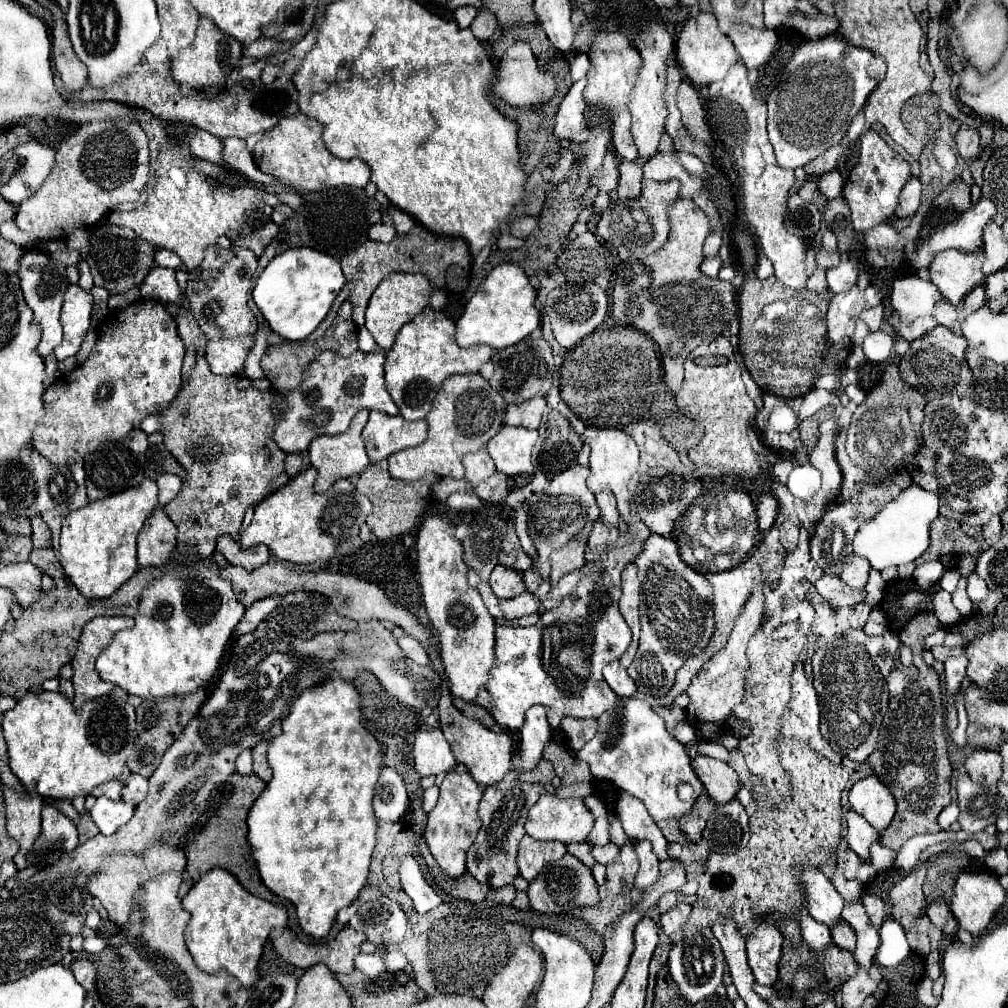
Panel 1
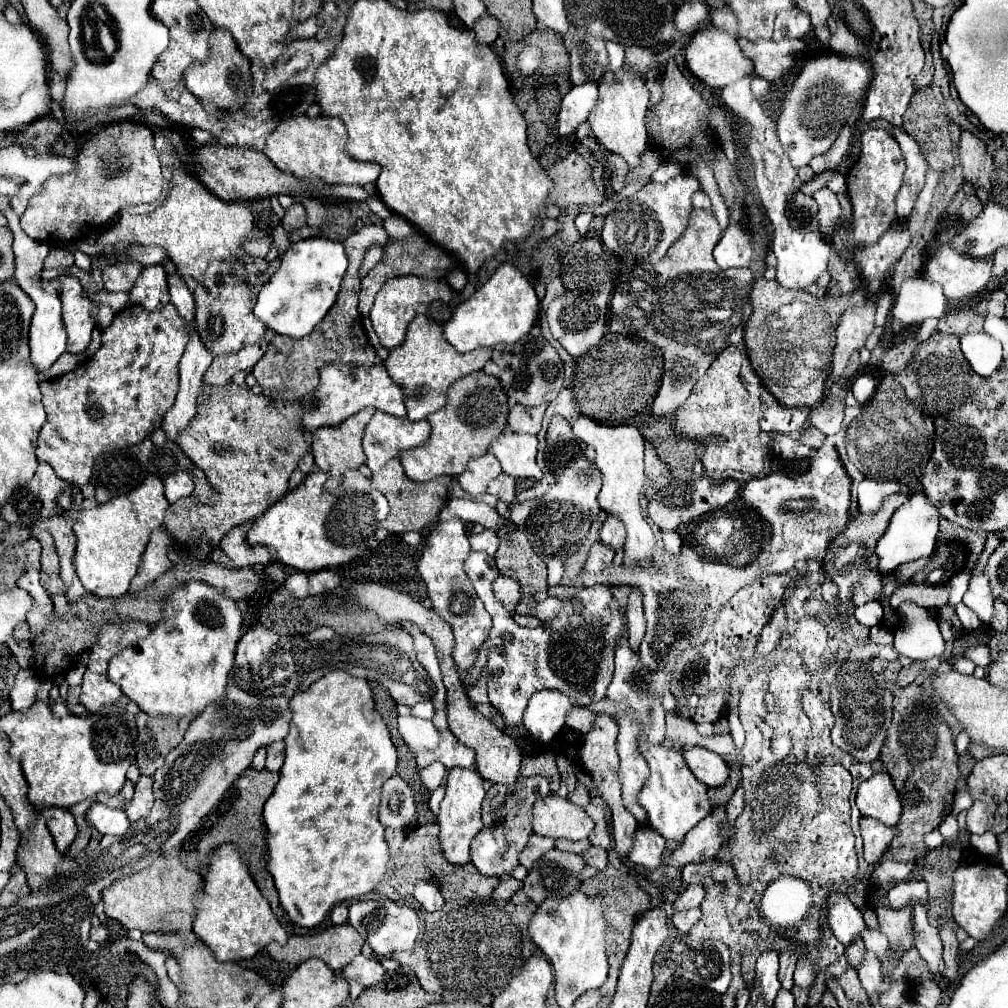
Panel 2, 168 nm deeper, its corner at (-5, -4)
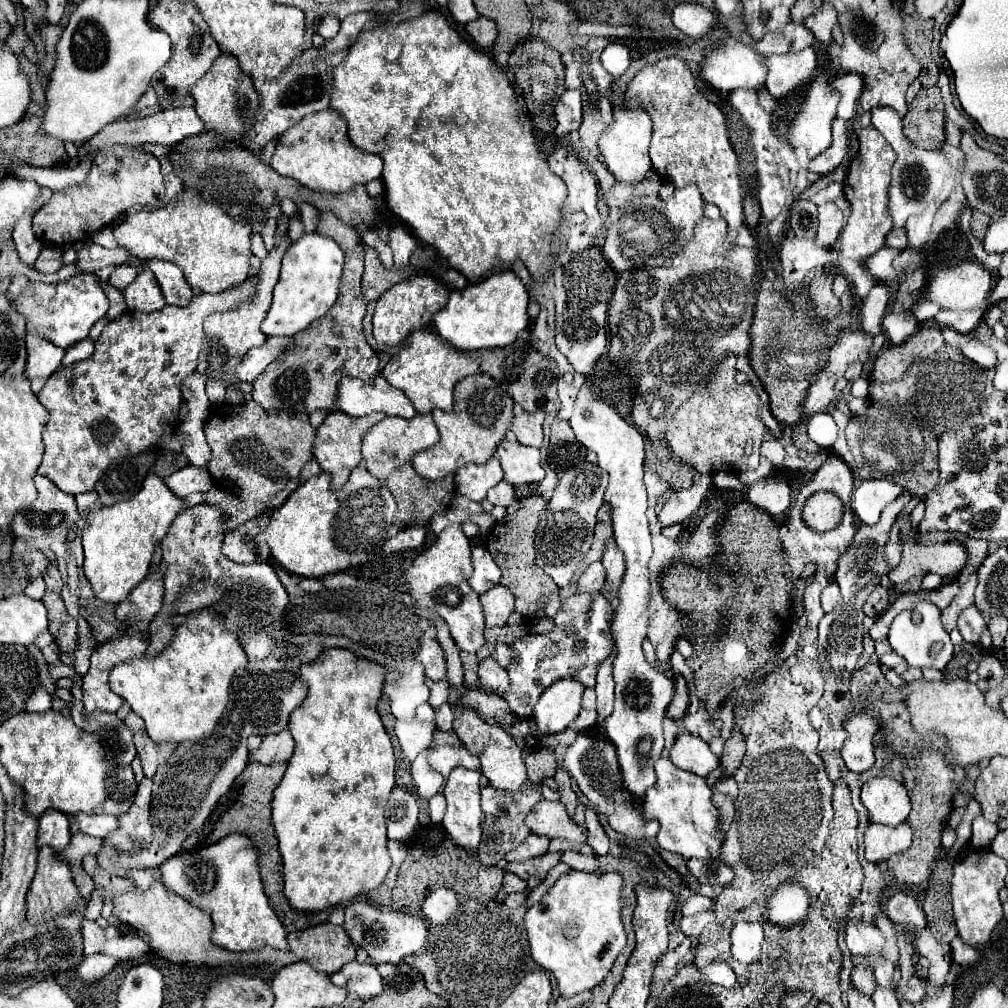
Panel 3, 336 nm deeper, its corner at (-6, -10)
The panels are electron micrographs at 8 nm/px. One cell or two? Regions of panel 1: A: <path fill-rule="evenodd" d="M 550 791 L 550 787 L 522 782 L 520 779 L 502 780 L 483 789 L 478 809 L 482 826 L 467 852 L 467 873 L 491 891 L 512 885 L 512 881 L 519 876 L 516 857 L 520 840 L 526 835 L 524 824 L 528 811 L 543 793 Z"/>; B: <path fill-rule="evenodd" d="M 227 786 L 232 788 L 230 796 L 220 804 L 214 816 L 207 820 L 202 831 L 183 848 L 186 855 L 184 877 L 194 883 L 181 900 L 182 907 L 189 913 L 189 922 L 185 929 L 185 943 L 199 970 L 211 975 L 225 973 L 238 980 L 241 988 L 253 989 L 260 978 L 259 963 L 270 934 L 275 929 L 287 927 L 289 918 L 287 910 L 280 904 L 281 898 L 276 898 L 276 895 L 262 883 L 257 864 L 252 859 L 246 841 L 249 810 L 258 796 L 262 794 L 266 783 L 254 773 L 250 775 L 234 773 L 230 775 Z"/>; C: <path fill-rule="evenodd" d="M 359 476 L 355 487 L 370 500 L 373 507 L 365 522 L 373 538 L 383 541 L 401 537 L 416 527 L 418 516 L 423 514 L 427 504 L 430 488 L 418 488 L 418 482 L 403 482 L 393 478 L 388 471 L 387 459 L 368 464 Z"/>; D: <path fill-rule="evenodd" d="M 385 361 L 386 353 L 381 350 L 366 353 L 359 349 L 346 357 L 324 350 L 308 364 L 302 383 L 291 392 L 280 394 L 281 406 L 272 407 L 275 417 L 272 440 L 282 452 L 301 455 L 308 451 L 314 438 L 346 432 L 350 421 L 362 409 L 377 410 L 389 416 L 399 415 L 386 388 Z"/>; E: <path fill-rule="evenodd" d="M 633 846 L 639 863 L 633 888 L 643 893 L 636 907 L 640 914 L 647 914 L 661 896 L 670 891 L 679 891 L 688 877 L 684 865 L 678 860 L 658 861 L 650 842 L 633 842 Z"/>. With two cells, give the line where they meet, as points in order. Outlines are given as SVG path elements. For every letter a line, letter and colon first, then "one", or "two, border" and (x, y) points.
A: one
B: two, border (194, 883), (206, 871), (220, 867), (226, 869), (254, 895), (275, 900), (279, 904)
C: one
D: one
E: two, border (660, 862), (657, 879), (643, 893)

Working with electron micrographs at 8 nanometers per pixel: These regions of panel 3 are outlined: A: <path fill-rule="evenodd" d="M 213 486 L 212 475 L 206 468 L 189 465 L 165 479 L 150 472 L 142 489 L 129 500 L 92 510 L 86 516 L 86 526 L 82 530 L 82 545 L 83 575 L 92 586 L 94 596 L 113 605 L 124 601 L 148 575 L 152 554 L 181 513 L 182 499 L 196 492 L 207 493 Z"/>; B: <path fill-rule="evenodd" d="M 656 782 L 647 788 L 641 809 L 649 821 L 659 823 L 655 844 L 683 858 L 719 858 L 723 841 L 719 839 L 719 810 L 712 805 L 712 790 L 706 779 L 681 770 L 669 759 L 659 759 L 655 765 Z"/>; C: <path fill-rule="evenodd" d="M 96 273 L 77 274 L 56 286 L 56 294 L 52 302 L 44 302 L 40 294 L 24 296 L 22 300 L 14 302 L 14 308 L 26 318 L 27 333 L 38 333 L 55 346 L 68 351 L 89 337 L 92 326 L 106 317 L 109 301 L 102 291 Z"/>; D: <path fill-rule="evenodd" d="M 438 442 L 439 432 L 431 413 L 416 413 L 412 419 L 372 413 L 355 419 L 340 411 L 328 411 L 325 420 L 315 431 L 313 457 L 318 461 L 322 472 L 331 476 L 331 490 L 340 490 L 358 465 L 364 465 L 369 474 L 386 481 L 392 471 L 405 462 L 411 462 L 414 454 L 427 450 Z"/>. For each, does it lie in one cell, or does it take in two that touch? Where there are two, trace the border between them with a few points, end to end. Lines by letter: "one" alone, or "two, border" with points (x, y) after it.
A: two, border (164, 479), (165, 485), (181, 499)
B: one
C: one
D: two, border (385, 417), (378, 421), (362, 437), (360, 445), (362, 463)

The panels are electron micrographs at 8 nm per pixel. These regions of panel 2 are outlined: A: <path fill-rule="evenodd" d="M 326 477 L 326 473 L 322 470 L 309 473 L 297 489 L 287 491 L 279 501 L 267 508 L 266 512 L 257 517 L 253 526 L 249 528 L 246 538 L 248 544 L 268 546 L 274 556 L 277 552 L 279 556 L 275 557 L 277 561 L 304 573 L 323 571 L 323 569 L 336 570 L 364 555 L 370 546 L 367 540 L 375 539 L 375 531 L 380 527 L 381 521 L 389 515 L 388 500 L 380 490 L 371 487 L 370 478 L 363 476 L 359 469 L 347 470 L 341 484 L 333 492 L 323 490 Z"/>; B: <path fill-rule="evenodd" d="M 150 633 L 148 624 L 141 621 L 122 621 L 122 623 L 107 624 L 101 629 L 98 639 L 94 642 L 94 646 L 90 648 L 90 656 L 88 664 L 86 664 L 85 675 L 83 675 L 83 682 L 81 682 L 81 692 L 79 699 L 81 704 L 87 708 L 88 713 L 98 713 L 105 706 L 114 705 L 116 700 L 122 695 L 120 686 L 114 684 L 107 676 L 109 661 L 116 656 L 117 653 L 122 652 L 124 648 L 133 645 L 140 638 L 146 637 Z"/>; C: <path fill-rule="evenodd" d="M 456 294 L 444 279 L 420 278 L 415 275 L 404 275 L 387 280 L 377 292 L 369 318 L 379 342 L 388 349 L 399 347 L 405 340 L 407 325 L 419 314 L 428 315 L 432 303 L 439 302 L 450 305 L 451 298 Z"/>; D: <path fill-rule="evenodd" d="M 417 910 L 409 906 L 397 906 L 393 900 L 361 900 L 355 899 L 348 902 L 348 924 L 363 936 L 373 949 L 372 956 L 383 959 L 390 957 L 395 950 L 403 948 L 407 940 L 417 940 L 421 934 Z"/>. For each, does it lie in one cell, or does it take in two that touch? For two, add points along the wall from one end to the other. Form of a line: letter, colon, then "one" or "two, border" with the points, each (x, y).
A: one
B: one
C: one
D: one

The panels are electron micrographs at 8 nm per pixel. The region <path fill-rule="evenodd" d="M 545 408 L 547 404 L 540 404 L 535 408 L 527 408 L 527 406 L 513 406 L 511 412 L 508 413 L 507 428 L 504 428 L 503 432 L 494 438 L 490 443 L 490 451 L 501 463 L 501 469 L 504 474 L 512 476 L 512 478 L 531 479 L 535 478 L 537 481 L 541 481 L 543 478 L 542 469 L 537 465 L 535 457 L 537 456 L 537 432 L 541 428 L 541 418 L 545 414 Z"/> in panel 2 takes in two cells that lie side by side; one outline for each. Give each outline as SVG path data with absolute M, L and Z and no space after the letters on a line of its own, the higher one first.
M540 404L535 408L527 406L513 406L508 413L507 428L512 432L525 433L527 435L536 435L541 428L541 418L545 414L547 404Z
M504 428L503 432L490 443L490 451L501 463L504 474L512 478L541 481L542 469L537 465L537 436L512 432Z

